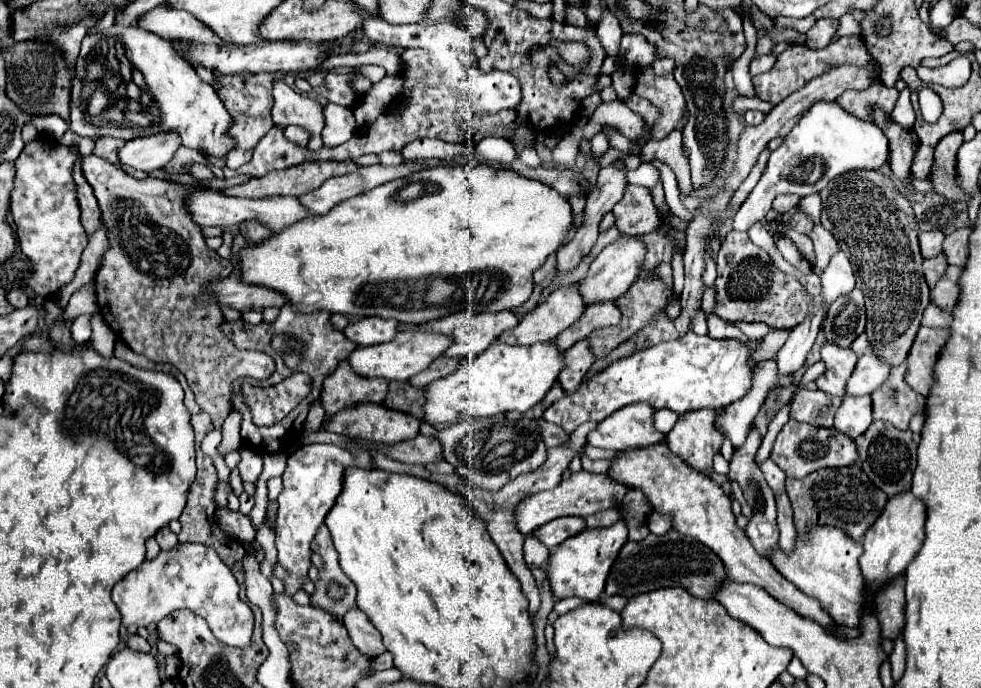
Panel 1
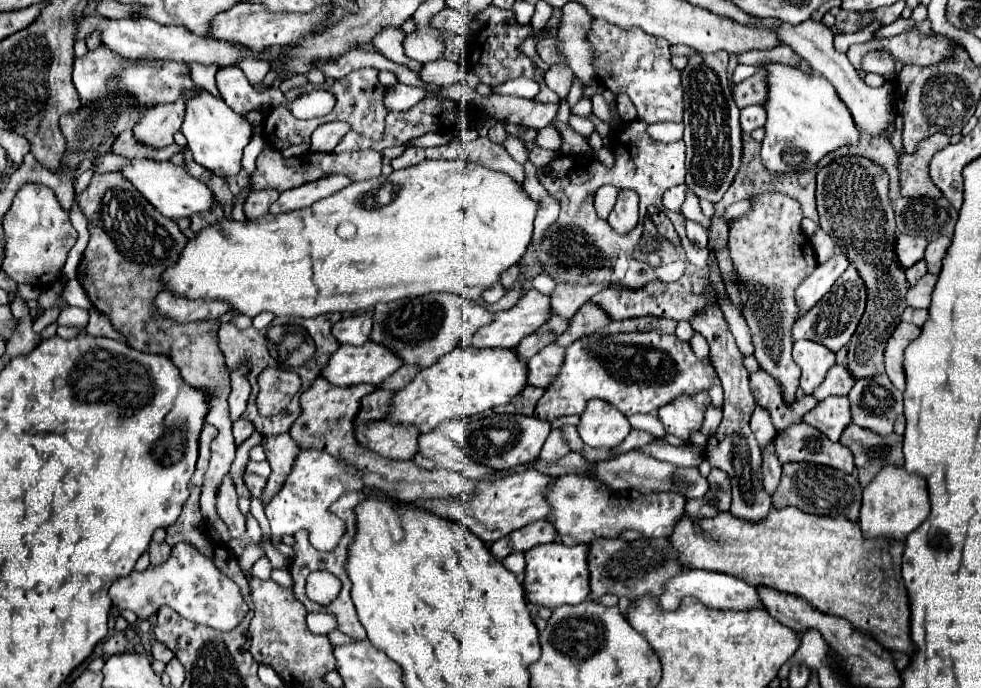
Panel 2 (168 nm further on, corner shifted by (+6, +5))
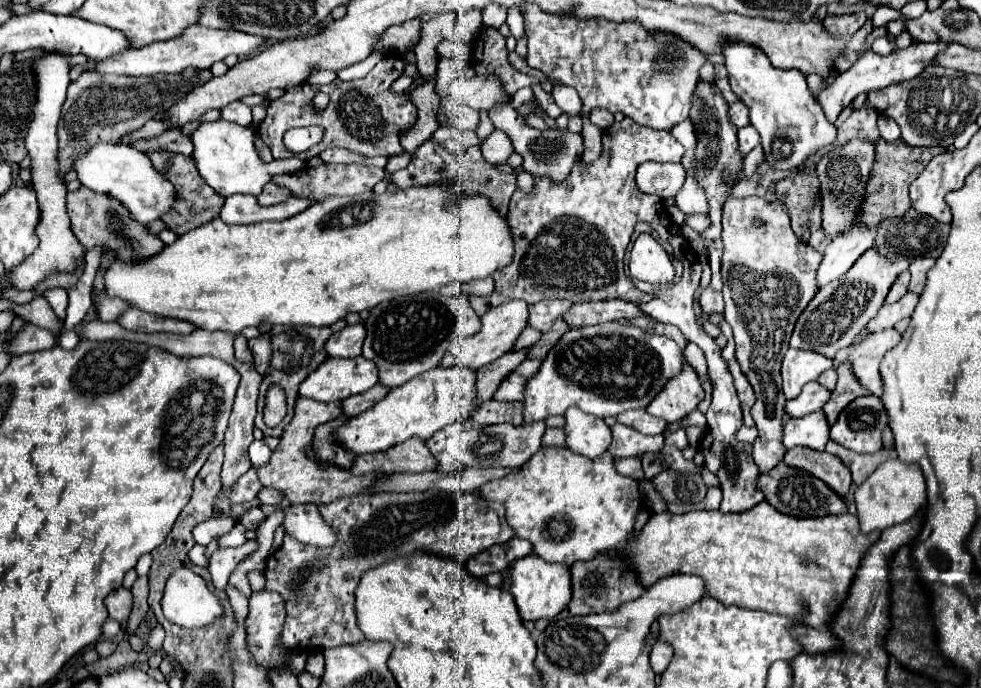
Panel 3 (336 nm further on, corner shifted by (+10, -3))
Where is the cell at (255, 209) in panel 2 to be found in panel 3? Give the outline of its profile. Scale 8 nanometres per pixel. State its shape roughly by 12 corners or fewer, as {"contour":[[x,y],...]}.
{"contour":[[275,182],[257,196],[261,206],[285,202],[291,196],[289,188]]}

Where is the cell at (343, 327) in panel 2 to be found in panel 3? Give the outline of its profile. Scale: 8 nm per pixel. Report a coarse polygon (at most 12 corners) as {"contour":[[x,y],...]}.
{"contour":[[363,324],[345,326],[327,340],[331,358],[361,356]]}

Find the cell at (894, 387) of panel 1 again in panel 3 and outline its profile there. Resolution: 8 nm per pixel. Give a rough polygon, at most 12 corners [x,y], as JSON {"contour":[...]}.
{"contour":[[853,400],[829,438],[853,452],[881,450],[885,408]]}

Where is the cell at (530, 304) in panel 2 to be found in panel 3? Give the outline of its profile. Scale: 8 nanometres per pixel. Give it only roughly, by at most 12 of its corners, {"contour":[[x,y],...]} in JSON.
{"contour":[[521,300],[485,312],[481,330],[453,342],[443,368],[501,358],[525,328]]}

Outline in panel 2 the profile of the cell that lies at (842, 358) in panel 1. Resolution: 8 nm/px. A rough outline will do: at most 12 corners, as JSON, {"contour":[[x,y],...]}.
{"contour":[[811,340],[793,344],[801,388],[813,394],[835,364],[835,354]]}

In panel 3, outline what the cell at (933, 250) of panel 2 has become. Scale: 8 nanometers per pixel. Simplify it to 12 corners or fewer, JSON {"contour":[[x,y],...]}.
{"contour":[[933,258],[913,260],[909,292],[921,294]]}

